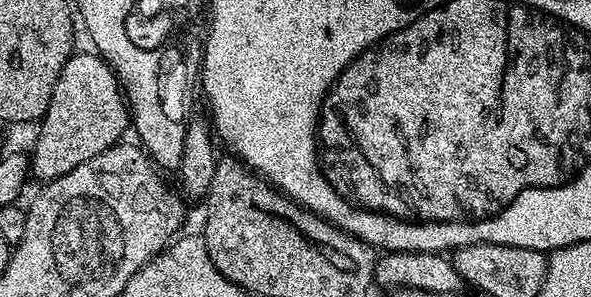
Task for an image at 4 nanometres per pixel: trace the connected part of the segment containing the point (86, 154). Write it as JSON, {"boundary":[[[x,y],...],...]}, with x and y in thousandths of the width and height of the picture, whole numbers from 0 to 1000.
{"boundary":[[[161,175],[124,178],[91,283],[74,394],[64,414],[68,441],[51,502],[52,596],[69,599],[74,620],[90,613],[98,593],[132,566],[132,552],[146,552],[146,539],[198,488],[212,461],[210,434],[215,441],[218,424],[217,350],[203,300],[203,273],[183,212]]]}

